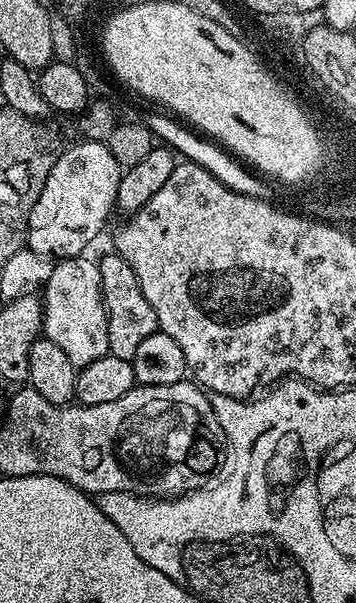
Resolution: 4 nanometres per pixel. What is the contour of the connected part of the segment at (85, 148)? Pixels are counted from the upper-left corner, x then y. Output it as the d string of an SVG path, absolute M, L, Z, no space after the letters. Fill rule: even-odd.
M83 139L80 142L56 156L27 224L28 248L55 259L80 256L87 251L89 243L104 229L111 211L116 208L117 187L125 172L106 142L99 139Z

